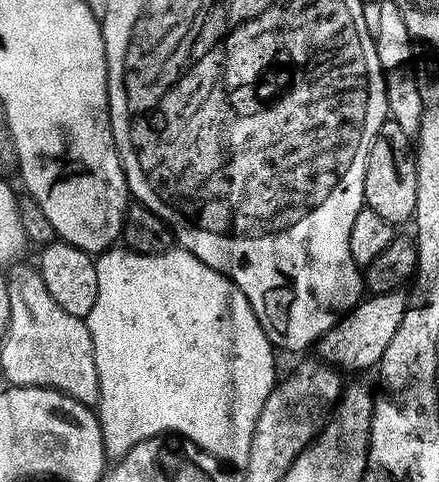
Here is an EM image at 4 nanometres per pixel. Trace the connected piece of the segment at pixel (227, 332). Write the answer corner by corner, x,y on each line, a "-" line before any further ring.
114,246
98,255
97,281
99,294
95,294
95,306
91,306
91,314
87,323
91,334
91,343
94,346
95,370
98,371
98,398
95,405
97,419
101,421
103,434
103,450
110,461
121,460
131,446
143,442
152,436
162,434
176,434
184,438
190,445
202,448
218,460
229,466
243,466
251,450
251,438
255,434
255,422
263,410
263,402
271,394
274,384
279,379
277,360
273,344
267,338
259,318
255,318
255,310
251,310
251,302
235,286
229,277
207,266
195,254
180,246
170,247
168,252
159,254
139,254
130,252
124,246

